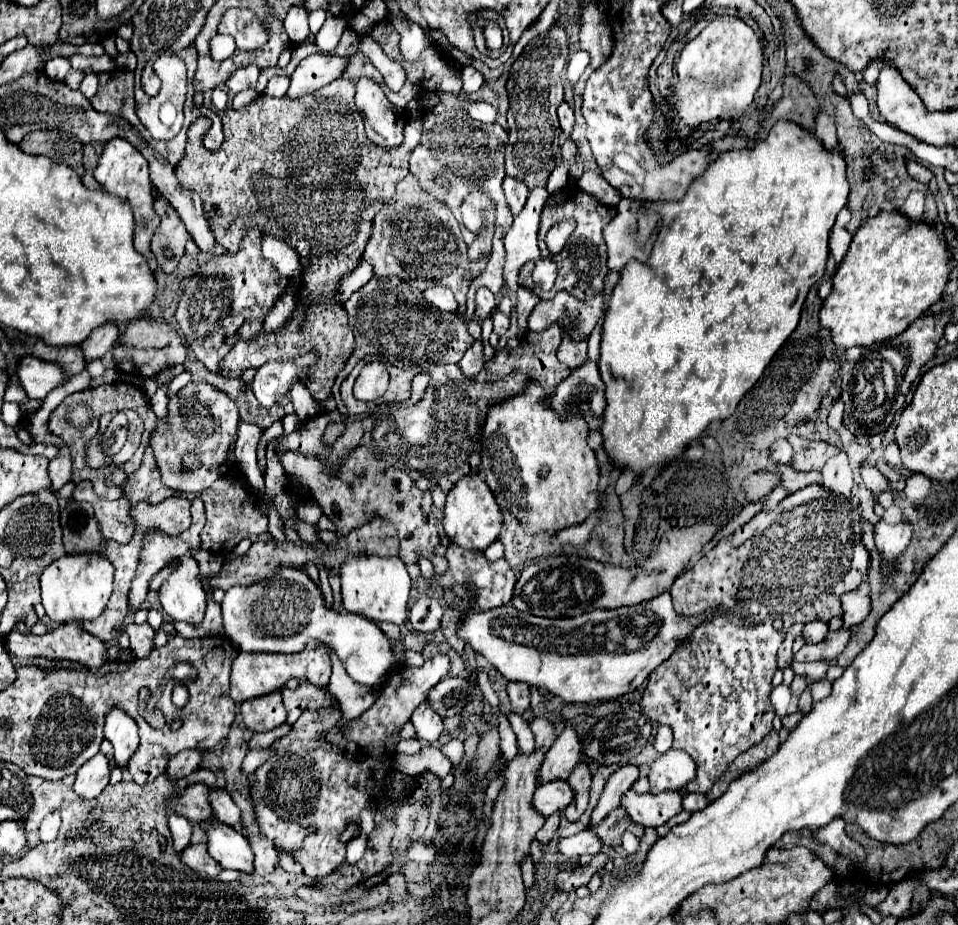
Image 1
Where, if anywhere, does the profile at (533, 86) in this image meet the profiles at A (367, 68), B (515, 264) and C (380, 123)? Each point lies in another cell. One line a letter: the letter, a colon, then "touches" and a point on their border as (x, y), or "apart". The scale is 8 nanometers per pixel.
A: apart
B: touches (537, 186)
C: apart

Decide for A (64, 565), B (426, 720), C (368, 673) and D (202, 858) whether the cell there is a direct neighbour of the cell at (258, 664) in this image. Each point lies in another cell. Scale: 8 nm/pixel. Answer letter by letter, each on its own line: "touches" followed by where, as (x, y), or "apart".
A: apart
B: apart
C: touches (285, 652)
D: apart

